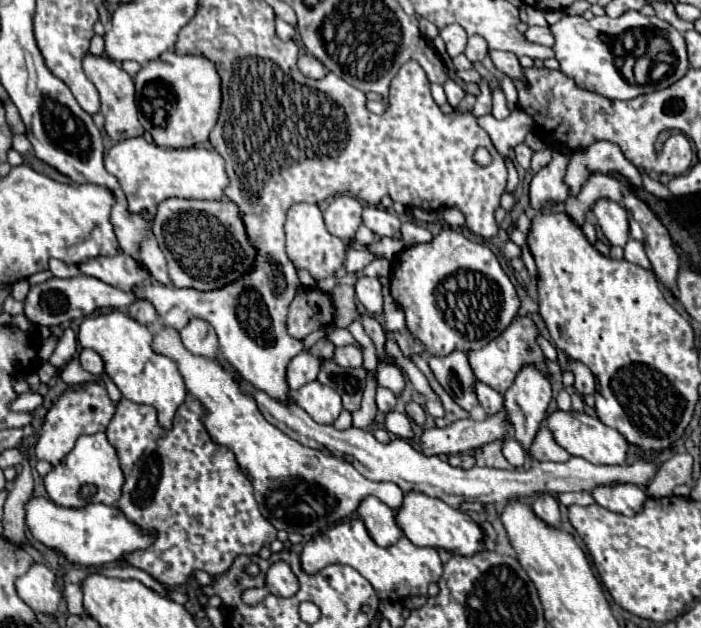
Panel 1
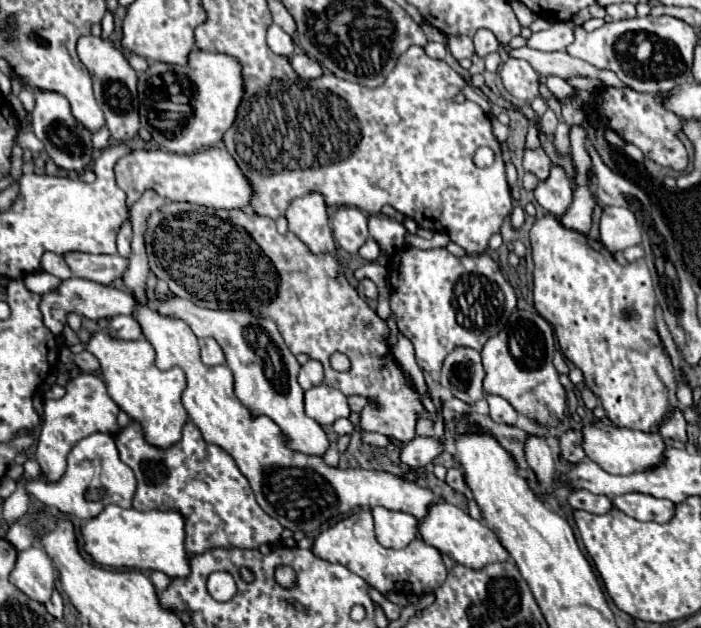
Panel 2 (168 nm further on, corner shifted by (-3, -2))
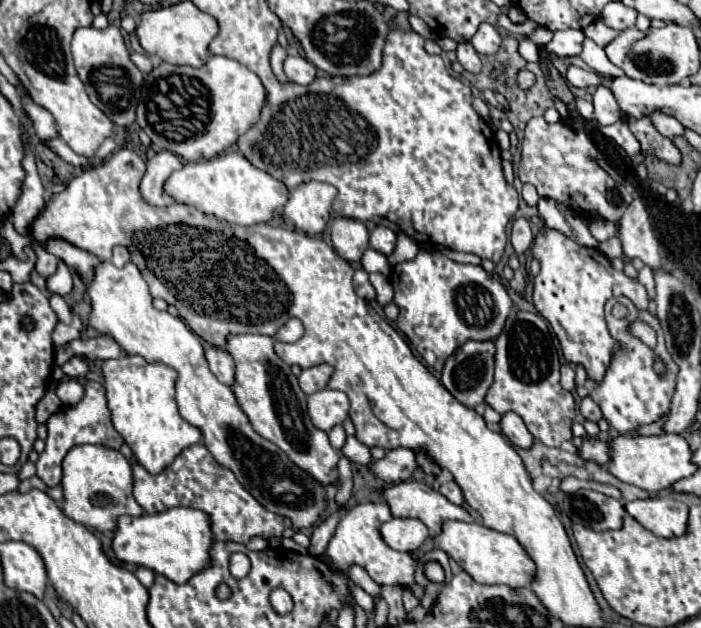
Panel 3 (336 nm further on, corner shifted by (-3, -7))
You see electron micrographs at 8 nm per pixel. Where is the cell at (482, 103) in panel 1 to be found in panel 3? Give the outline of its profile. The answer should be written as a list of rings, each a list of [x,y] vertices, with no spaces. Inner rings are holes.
[[[580,29],[556,31],[554,39],[548,45],[544,45],[544,49],[558,57],[574,57],[582,53],[582,41],[584,41],[584,33]]]

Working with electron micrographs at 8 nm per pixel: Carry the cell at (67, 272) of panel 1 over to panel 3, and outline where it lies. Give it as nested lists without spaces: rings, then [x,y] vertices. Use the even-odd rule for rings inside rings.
[[[36,247],[36,271],[38,271],[40,277],[48,279],[50,275],[54,275],[56,265],[58,265],[58,259],[52,253],[48,253],[42,247]]]

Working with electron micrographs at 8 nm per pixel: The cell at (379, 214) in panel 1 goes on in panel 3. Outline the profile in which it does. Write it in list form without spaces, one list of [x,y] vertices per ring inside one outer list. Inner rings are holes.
[[[378,225],[372,233],[370,233],[370,247],[384,253],[384,255],[390,255],[396,247],[396,233],[384,225]]]

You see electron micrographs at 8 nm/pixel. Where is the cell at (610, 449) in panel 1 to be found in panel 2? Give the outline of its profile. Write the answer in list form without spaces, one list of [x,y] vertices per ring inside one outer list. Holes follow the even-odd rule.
[[[606,420],[590,422],[582,426],[582,448],[590,460],[594,460],[602,470],[610,474],[630,474],[638,470],[648,470],[662,462],[662,452],[666,448],[660,434],[646,434],[638,430],[618,428]]]

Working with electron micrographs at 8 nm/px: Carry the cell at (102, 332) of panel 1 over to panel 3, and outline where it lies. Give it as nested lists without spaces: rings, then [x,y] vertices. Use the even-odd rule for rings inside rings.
[[[118,357],[102,365],[106,381],[108,409],[114,429],[124,437],[138,463],[150,473],[162,473],[186,447],[202,441],[202,433],[188,421],[182,421],[174,401],[176,373],[168,365],[148,363],[144,357]]]

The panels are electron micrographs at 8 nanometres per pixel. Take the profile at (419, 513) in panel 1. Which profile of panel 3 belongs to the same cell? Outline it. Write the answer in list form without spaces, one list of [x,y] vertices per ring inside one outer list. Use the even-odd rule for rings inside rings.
[[[446,521],[442,533],[434,537],[434,543],[438,549],[446,551],[448,557],[452,557],[476,583],[506,585],[512,589],[520,589],[534,581],[536,565],[512,535],[492,531],[478,523]]]

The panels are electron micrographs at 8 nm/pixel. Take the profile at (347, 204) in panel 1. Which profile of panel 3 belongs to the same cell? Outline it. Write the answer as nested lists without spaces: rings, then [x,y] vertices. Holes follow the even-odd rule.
[[[336,217],[330,225],[330,235],[334,249],[342,259],[360,263],[364,251],[368,249],[368,229],[364,227],[364,223],[356,219]]]

